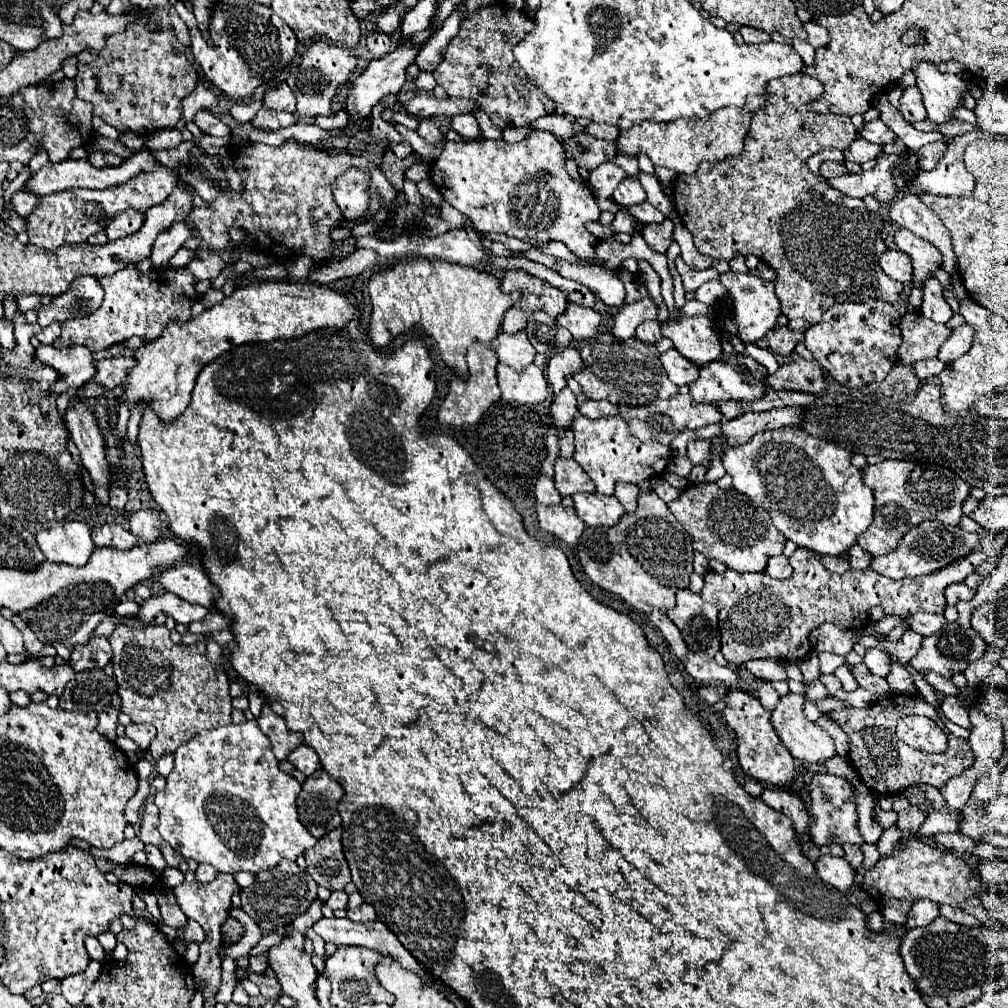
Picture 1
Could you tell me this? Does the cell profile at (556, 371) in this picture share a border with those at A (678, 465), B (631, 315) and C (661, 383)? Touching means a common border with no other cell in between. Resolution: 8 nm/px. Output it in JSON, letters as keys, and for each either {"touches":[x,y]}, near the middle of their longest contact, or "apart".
{"A":"apart","B":"apart","C":{"touches":[580,357]}}

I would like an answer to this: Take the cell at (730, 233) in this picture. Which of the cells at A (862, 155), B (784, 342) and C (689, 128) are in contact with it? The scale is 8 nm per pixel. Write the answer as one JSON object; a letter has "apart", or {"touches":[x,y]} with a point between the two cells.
{"A":{"touches":[850,144]},"B":{"touches":[795,329]},"C":{"touches":[742,142]}}

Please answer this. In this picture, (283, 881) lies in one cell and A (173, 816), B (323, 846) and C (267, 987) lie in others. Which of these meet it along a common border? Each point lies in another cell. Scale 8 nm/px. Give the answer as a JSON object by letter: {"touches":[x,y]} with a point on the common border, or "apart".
{"A":{"touches":[275,865]},"B":{"touches":[312,877]},"C":"apart"}

